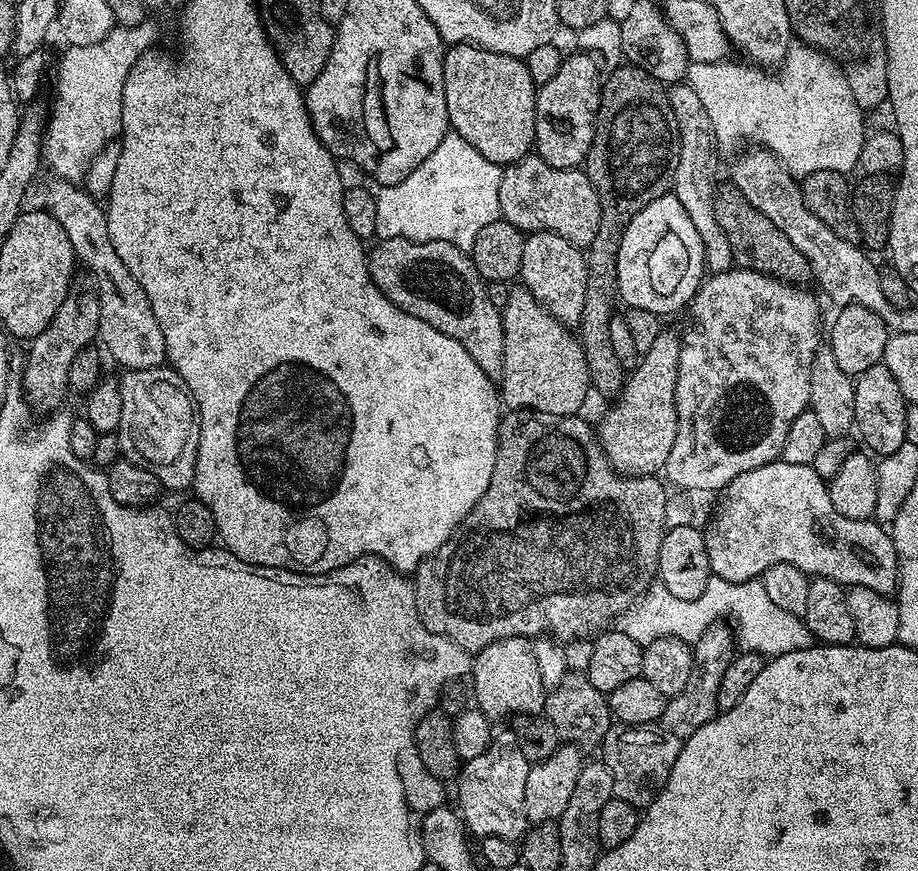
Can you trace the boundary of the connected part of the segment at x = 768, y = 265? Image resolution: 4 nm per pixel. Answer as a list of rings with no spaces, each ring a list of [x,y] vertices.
[[[732,194],[728,200],[728,208],[717,207],[716,221],[718,226],[730,238],[732,243],[732,259],[739,267],[749,268],[751,272],[761,272],[763,276],[773,276],[775,280],[783,280],[793,286],[803,285],[803,280],[813,279],[812,268],[808,265],[808,260],[770,218],[766,218],[762,213],[742,203],[741,197]]]

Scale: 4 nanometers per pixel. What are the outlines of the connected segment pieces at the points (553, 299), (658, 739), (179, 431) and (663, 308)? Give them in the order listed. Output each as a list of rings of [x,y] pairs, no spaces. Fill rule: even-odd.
[[[534,232],[525,239],[519,283],[532,292],[532,297],[563,326],[579,325],[582,306],[586,302],[585,253],[566,238],[553,232]]]
[[[613,723],[602,741],[602,749],[604,748],[602,763],[610,770],[610,778],[614,778],[613,797],[632,804],[638,810],[647,808],[652,799],[666,786],[666,782],[670,778],[670,770],[674,770],[674,762],[678,762],[681,743],[681,737],[665,732],[660,726]]]
[[[168,366],[137,372],[128,370],[123,375],[120,380],[120,392],[118,391],[118,439],[123,459],[150,470],[150,474],[154,474],[154,478],[158,478],[165,489],[191,489],[196,473],[196,447],[200,442],[200,434],[198,412],[188,389]]]
[[[675,194],[650,202],[632,219],[626,234],[622,234],[622,246],[618,246],[616,257],[619,299],[623,303],[625,300],[628,308],[653,312],[661,318],[679,308],[687,309],[706,279],[702,238],[698,238],[690,214],[682,210],[682,202],[678,202]]]

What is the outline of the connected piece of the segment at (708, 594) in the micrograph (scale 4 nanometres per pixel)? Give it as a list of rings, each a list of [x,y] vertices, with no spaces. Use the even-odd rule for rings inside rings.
[[[656,582],[640,597],[638,603],[619,617],[619,631],[630,634],[641,646],[654,642],[658,638],[674,636],[685,642],[695,642],[702,633],[709,631],[719,616],[733,616],[736,619],[736,636],[740,639],[740,648],[749,652],[758,652],[761,657],[771,658],[787,652],[796,652],[813,643],[812,631],[795,612],[782,610],[770,600],[763,583],[743,584],[713,583],[702,595],[693,600],[674,598],[670,590]]]

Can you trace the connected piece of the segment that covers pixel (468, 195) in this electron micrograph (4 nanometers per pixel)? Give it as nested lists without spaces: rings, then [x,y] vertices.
[[[454,131],[438,142],[438,150],[402,182],[379,189],[376,196],[376,236],[385,240],[441,240],[461,250],[471,250],[478,230],[501,219],[501,165],[491,164],[466,138]]]

